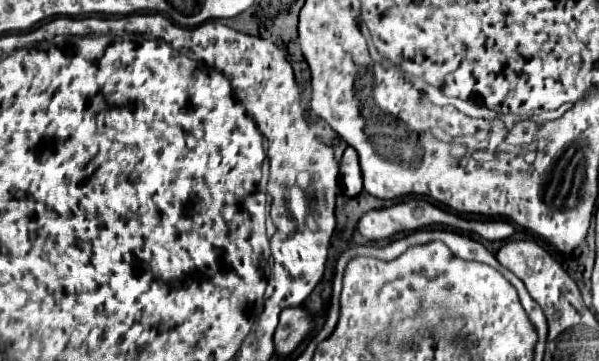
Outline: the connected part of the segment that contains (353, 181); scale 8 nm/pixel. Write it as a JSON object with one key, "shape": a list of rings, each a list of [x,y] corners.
{"shape":[[[347,147],[341,159],[341,183],[347,197],[357,197],[363,191],[363,175],[359,169],[359,157],[353,147]]]}

